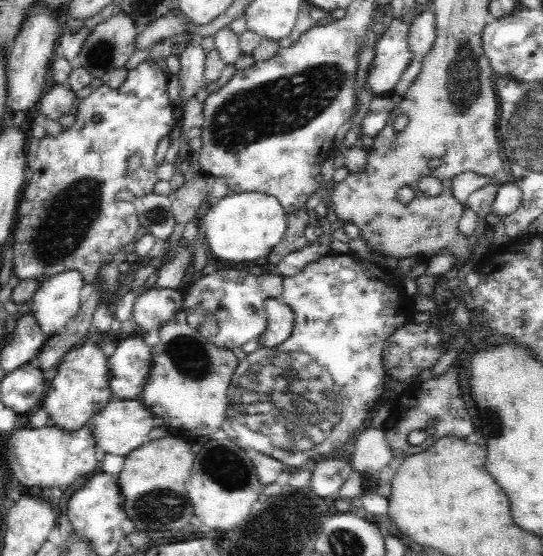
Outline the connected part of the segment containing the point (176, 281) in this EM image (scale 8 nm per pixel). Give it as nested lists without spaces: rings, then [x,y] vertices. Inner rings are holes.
[[[183,243],[178,246],[177,250],[178,252],[172,261],[156,267],[156,272],[149,283],[150,286],[173,290],[180,290],[184,286],[183,279],[186,269],[190,265],[190,255]]]

